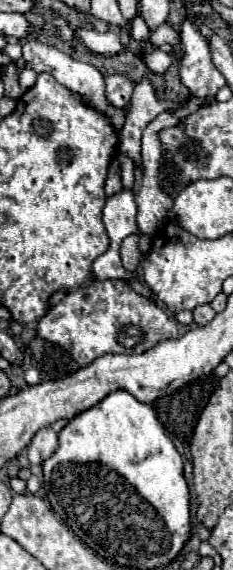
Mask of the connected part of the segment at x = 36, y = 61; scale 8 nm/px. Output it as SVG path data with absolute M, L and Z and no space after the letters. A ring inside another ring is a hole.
M32 38L30 42L24 42L22 52L24 52L22 56L24 56L28 68L36 70L38 74L40 74L40 72L52 74L60 84L64 84L68 90L80 92L80 94L88 100L88 104L90 104L92 108L96 108L96 110L102 112L106 118L110 118L110 122L112 122L112 126L114 126L116 130L122 128L122 124L124 124L124 112L122 112L122 108L112 108L112 106L106 102L106 96L104 96L104 76L102 76L92 64L82 62L82 60L76 60L76 58L72 58L70 54L66 54L66 52L62 52L62 50L58 50L58 48L50 46L50 44L46 44L46 42L42 42L42 40L38 40L38 38Z

